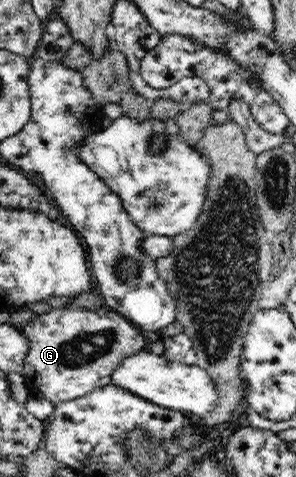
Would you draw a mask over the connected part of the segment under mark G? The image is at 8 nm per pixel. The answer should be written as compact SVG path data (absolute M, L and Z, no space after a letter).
M61 306L56 309L42 310L38 313L34 323L24 327L16 327L17 331L25 334L29 339L29 352L25 354L25 364L23 364L23 376L31 378L38 392L41 392L47 400L54 405L67 402L75 398L81 398L97 388L111 384L110 375L113 368L122 359L126 359L131 352L146 348L145 333L135 325L131 324L125 317L110 308L101 307L96 311L89 311L84 308Z

